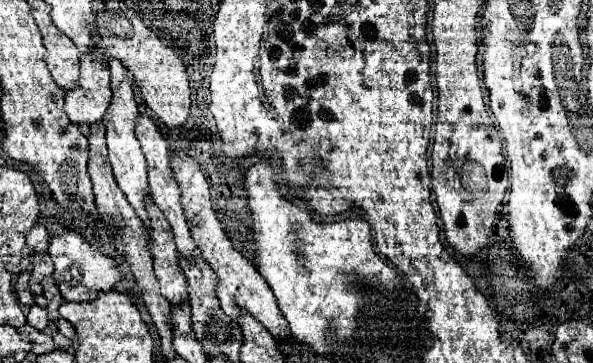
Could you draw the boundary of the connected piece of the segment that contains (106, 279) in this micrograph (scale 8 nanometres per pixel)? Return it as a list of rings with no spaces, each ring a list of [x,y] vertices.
[[[64,232],[50,240],[48,254],[54,262],[54,280],[66,302],[92,302],[96,294],[108,292],[120,280],[120,270],[116,262],[100,252],[100,248],[90,246],[80,234]]]

